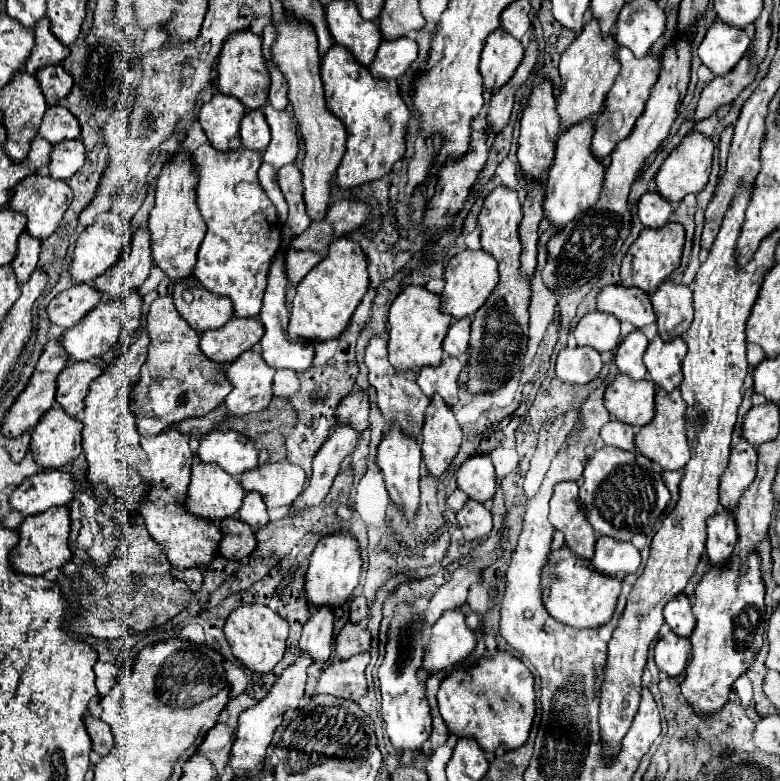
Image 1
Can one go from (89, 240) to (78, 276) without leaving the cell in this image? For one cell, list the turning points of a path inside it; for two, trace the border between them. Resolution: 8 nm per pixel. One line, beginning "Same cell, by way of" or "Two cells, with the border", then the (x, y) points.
Same cell, by way of (82, 258)

